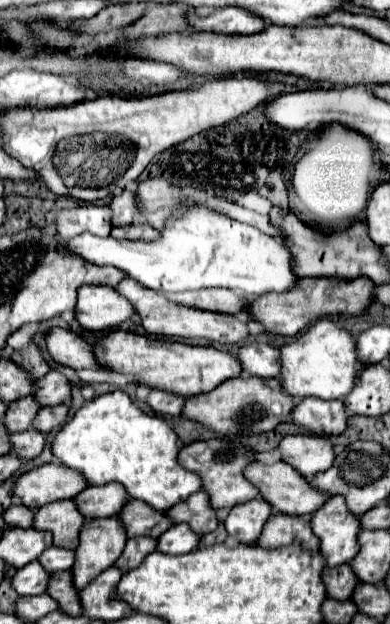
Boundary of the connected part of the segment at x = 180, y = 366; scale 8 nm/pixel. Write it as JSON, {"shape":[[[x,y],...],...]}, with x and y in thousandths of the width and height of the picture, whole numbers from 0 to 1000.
{"shape":[[[290,530],[244,556],[249,579],[300,598],[331,598],[356,607],[356,614],[377,614],[408,623],[438,623],[469,636],[495,636],[510,630],[546,627],[587,604],[613,604],[623,588],[608,569],[587,563],[562,563],[541,553],[474,553],[459,546],[423,543],[377,543],[372,537],[351,537],[341,530]]]}

